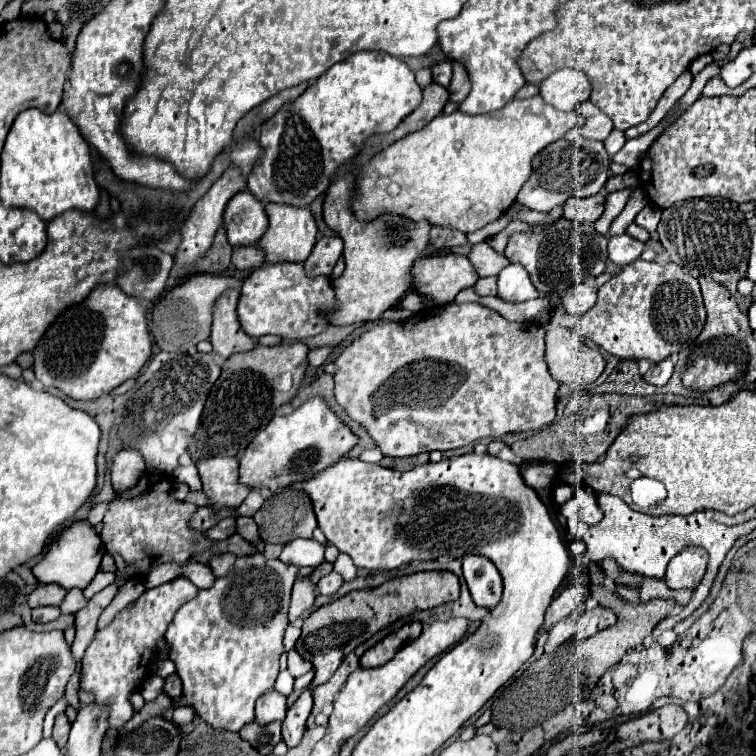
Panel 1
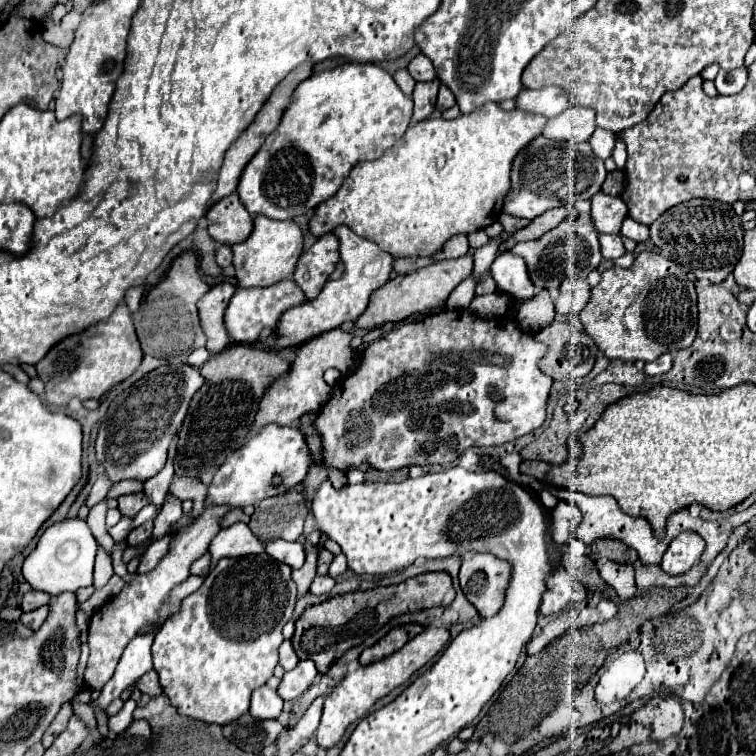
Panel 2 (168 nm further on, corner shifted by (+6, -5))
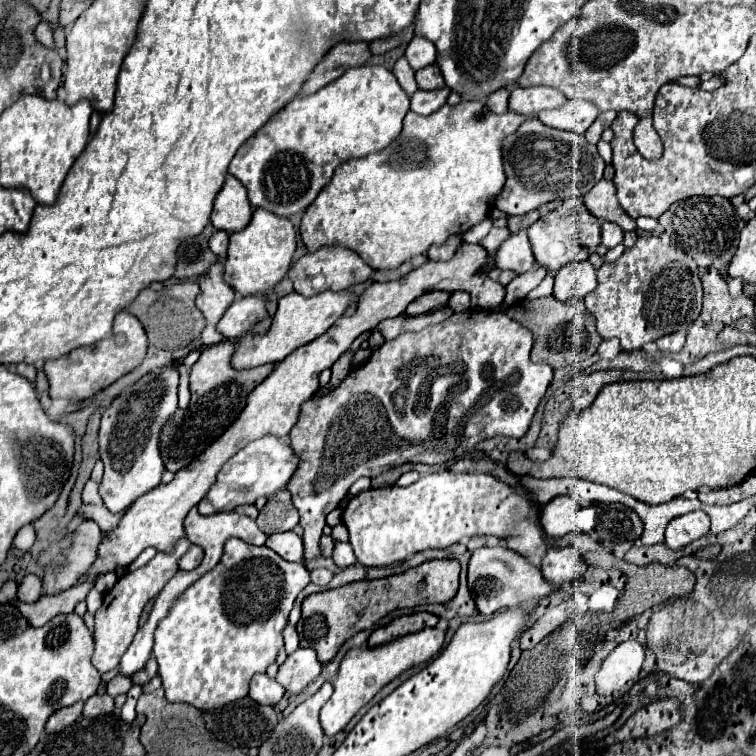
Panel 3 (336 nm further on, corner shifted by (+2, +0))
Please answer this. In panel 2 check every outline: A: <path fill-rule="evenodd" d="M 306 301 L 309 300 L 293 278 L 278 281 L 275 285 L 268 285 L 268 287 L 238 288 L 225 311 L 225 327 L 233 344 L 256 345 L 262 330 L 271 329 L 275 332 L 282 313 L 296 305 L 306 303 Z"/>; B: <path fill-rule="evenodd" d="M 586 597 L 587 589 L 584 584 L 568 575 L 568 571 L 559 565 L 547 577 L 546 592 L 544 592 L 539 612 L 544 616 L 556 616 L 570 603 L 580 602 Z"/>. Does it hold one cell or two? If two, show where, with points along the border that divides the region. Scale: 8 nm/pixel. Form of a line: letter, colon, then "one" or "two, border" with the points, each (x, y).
A: one
B: one

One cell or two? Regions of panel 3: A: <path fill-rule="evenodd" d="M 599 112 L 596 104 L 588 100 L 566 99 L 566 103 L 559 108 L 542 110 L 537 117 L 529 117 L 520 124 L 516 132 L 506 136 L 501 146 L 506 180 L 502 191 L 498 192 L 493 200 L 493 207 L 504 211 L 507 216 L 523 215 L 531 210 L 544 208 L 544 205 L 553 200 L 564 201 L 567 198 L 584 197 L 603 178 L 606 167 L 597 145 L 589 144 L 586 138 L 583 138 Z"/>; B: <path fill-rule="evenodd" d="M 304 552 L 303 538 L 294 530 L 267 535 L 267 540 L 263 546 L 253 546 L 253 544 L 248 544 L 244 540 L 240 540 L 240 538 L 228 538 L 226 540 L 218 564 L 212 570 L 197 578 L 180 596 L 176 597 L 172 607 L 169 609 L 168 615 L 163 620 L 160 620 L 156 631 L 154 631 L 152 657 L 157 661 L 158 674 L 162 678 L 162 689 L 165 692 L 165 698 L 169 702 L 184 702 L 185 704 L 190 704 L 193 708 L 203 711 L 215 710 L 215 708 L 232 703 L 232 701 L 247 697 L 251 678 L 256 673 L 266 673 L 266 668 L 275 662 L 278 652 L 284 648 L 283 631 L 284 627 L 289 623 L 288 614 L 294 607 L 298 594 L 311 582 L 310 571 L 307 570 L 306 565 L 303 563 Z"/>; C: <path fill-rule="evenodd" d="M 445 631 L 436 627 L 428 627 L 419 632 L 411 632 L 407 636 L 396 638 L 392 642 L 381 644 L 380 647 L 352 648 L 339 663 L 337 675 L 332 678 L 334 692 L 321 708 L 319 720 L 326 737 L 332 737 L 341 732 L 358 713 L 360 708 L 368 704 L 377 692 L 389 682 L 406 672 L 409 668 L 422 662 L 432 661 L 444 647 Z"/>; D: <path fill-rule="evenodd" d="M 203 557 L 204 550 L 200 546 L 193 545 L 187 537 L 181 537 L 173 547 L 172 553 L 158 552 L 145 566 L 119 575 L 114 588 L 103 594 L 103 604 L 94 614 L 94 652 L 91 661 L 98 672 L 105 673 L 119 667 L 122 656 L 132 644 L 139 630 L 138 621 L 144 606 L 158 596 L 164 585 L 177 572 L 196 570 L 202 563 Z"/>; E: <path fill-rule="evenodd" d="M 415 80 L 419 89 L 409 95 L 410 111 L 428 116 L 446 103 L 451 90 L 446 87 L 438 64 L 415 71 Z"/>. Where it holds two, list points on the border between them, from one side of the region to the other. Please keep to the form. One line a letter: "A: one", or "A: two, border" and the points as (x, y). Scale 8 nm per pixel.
A: two, border (537, 116), (543, 123), (551, 127), (568, 129), (582, 137)
B: two, border (265, 545), (288, 561), (302, 563)
C: one
D: two, border (193, 545), (178, 559), (179, 571)
E: two, border (445, 87), (429, 90), (418, 89)

